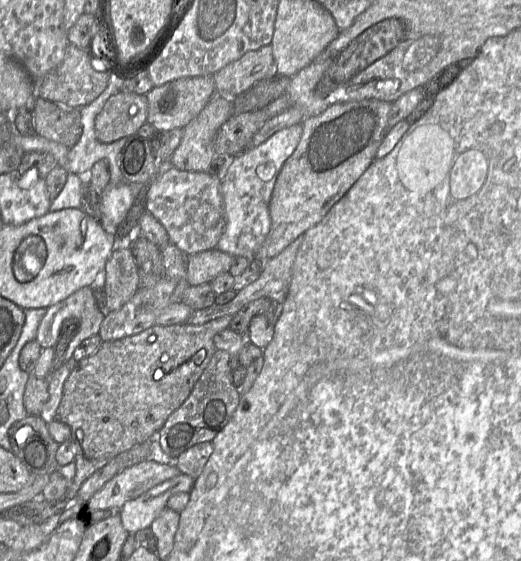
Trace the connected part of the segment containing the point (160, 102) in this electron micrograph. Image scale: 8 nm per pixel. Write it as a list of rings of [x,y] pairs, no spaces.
[[[213,76],[187,77],[153,87],[147,94],[147,123],[158,133],[173,129],[183,129],[189,124],[216,95]]]

